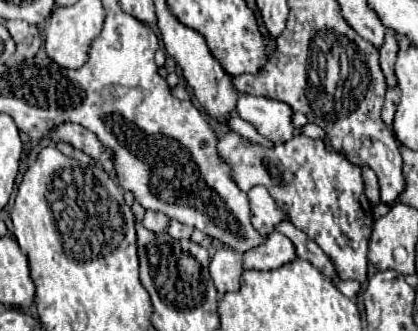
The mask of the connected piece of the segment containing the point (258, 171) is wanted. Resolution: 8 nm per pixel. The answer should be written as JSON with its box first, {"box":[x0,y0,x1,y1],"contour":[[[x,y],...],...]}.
{"box":[219,130,373,284],"contour":[[[229,130],[225,138],[219,140],[219,154],[231,164],[233,178],[243,192],[249,192],[253,186],[265,186],[269,194],[279,202],[279,210],[287,214],[287,218],[295,224],[295,228],[303,230],[307,238],[319,244],[319,248],[331,260],[335,272],[341,280],[355,280],[359,284],[367,282],[367,250],[369,250],[369,236],[373,228],[373,206],[369,204],[363,192],[363,178],[361,168],[347,162],[339,152],[333,152],[325,146],[323,140],[311,140],[303,134],[295,134],[289,142],[265,148],[255,144],[237,132]]]}

